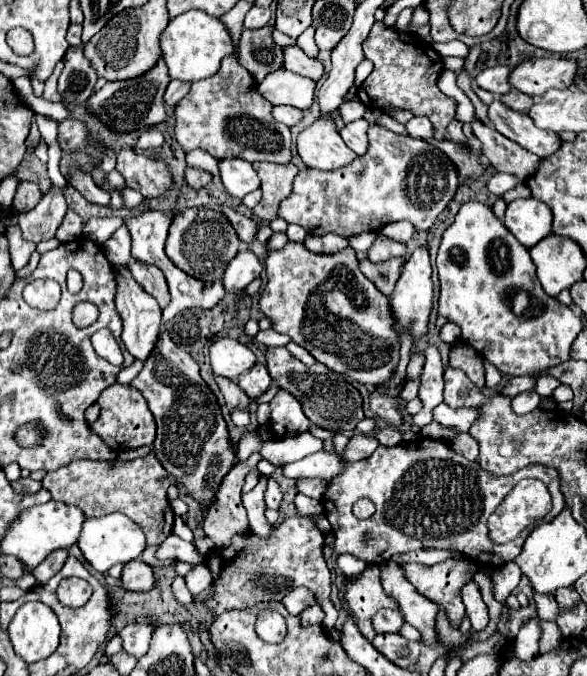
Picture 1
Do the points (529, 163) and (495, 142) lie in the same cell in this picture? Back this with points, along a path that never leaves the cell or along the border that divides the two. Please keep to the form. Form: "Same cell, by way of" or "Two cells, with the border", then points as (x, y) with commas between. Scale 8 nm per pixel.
Same cell, by way of (505, 164)

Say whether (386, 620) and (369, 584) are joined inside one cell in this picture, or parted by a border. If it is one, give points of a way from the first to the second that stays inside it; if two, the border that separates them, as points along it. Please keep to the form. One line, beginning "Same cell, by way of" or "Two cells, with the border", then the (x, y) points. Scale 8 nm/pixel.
Two cells, with the border (378, 634), (378, 631), (375, 631), (375, 628), (372, 624), (373, 617), (383, 609), (390, 609), (395, 611), (399, 610)

